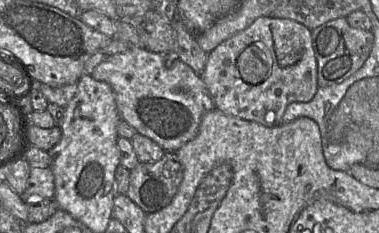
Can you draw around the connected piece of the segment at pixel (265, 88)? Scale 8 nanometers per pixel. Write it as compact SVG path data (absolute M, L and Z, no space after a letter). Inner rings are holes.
M259 17L247 29L223 41L208 53L201 77L216 109L267 127L278 126L282 124L283 115L290 103L311 101L319 87L311 30L291 19ZM252 44L272 60L269 76L259 84L246 83L237 68L239 55Z

